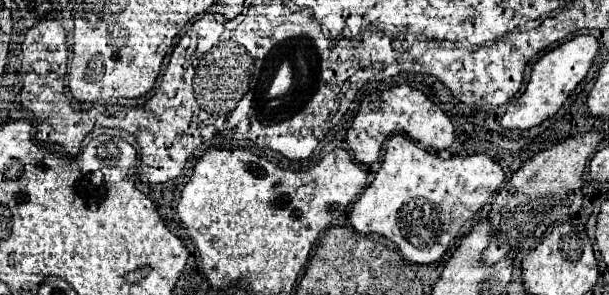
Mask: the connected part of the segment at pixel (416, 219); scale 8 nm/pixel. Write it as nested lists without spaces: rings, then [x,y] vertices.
[[[405,135],[387,141],[381,169],[351,209],[351,219],[361,233],[377,233],[397,243],[399,253],[419,265],[435,263],[447,251],[459,229],[485,205],[503,183],[505,173],[491,157],[477,153],[471,157],[441,159],[421,149]]]

